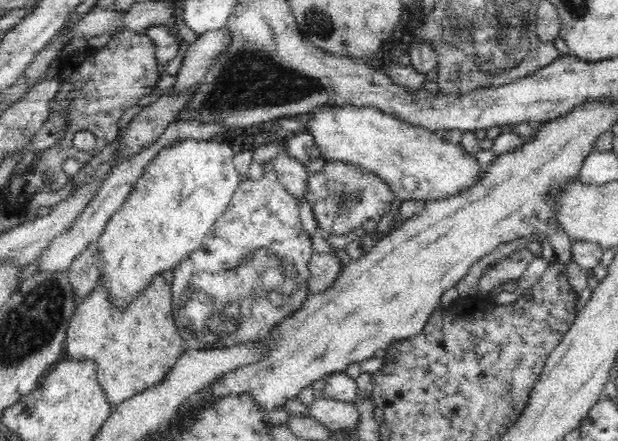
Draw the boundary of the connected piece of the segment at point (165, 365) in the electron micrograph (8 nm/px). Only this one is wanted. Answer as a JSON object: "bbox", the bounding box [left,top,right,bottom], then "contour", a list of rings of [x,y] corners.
{"bbox":[66,273,189,406],"contour":[[[161,273],[156,274],[149,288],[141,291],[139,296],[133,298],[133,302],[123,309],[116,308],[109,299],[108,291],[101,283],[97,283],[91,294],[85,298],[85,302],[81,302],[76,307],[74,316],[71,317],[66,336],[66,352],[76,362],[89,360],[97,364],[96,372],[101,389],[107,395],[109,405],[117,406],[137,392],[154,387],[161,382],[175,366],[179,356],[185,350],[189,350],[177,332],[178,326],[174,322],[172,310],[172,284],[168,284]]]}

